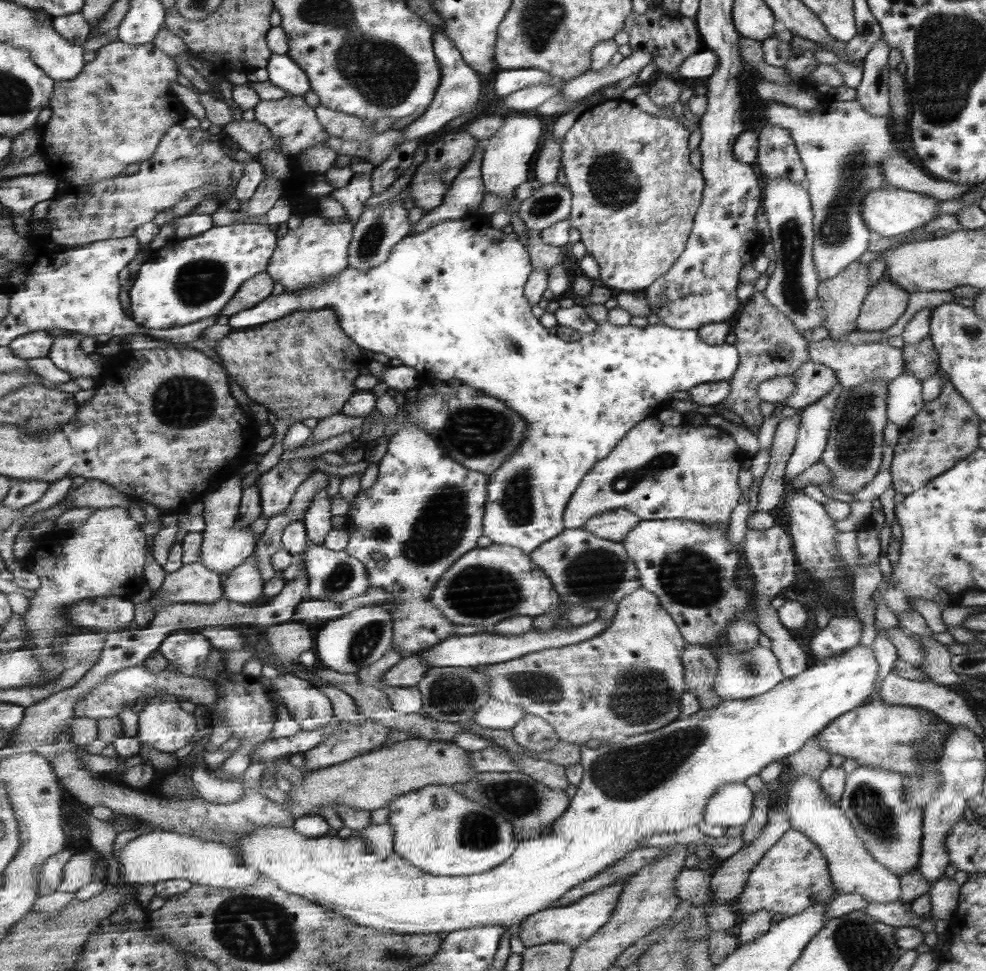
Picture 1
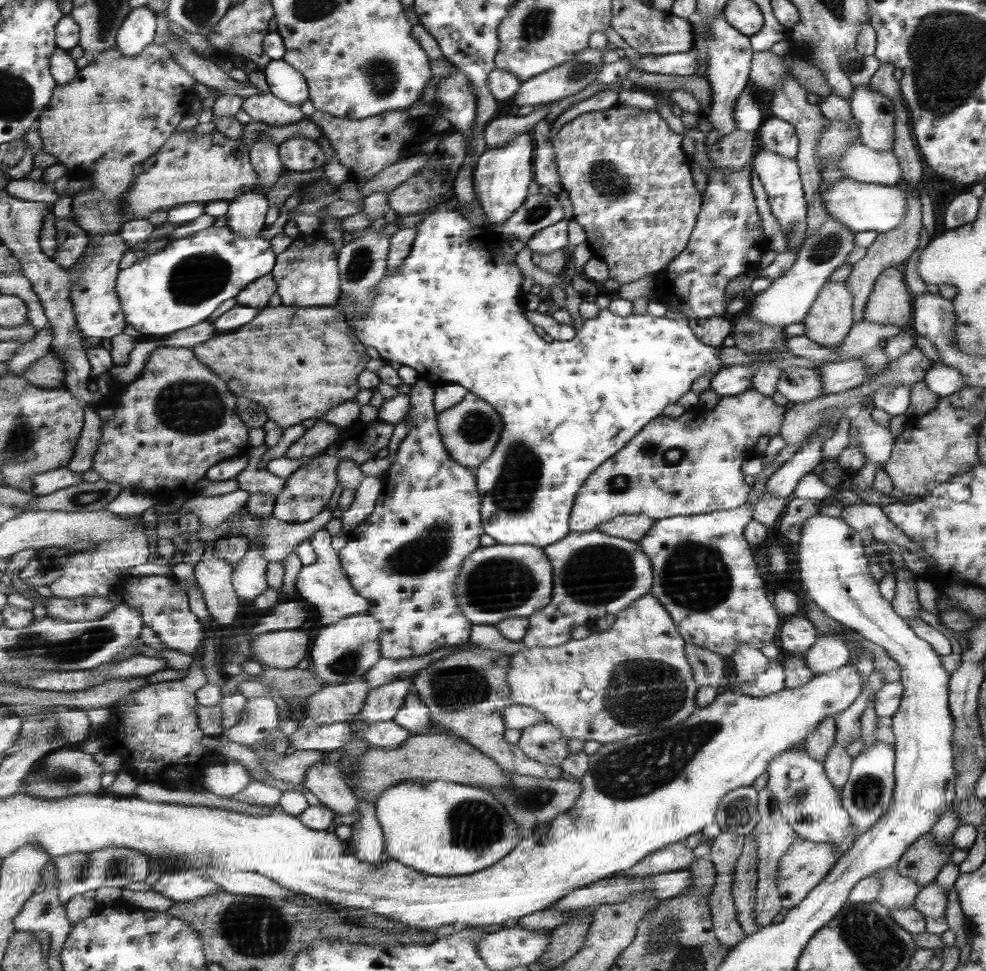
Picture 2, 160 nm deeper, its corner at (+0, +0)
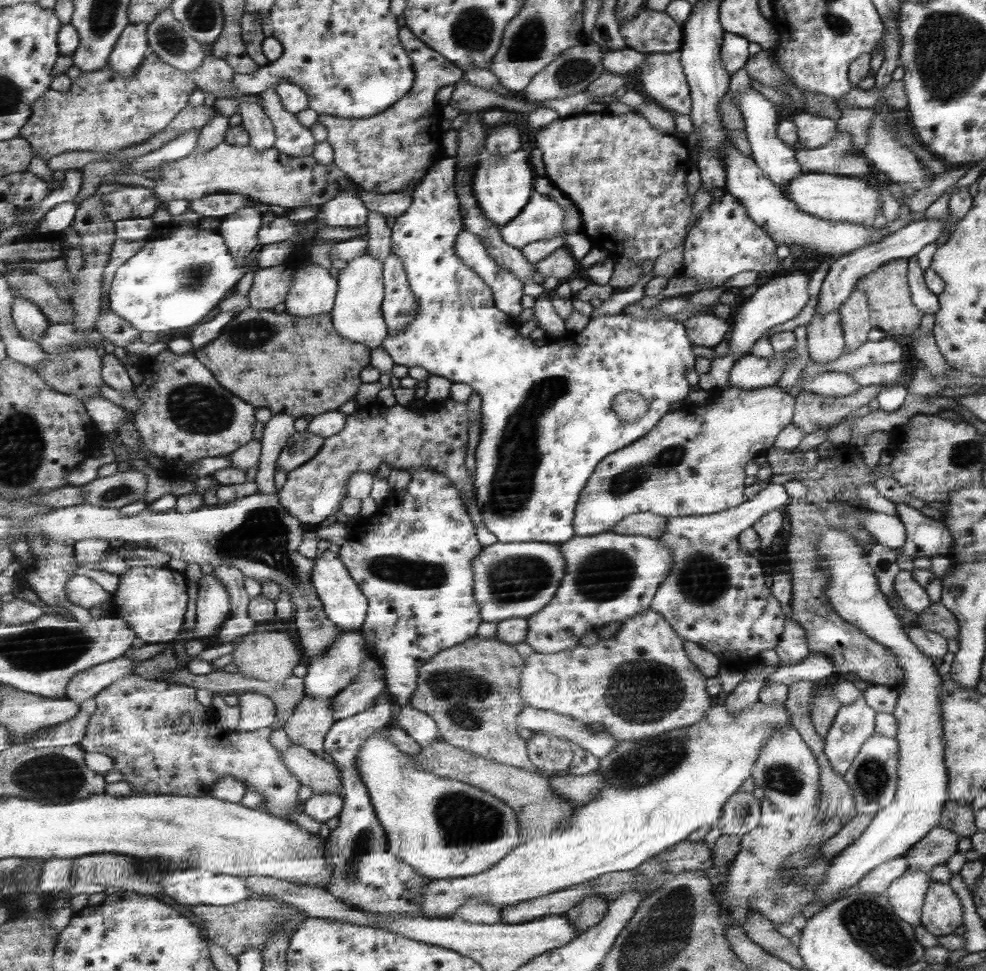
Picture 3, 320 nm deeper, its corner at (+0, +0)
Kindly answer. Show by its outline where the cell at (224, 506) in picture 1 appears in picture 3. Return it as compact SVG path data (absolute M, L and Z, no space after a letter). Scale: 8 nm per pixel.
M204 575L198 582L196 622L193 638L202 640L217 635L231 614L231 597L227 587L214 575Z

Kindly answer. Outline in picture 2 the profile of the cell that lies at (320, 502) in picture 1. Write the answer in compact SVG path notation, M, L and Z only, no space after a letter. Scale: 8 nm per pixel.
M324 528L314 534L311 542L315 547L315 553L318 554L318 560L309 566L303 565L303 570L299 572L299 578L297 578L299 599L316 606L318 620L324 626L339 622L348 616L365 614L372 605L372 602L354 589L353 583L342 565L340 551L331 547L331 540L333 540L331 534Z

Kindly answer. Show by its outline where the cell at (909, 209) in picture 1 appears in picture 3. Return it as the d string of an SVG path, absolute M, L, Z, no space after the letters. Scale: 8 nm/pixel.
M799 174L787 182L785 196L804 214L831 222L859 223L859 226L872 223L876 213L885 207L885 203L878 198L878 192L871 189L863 179L832 174Z

